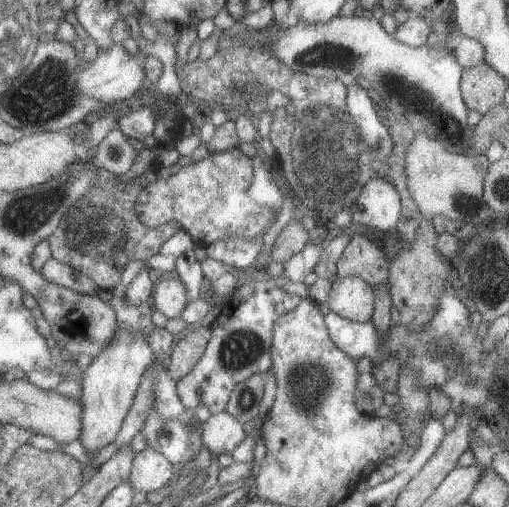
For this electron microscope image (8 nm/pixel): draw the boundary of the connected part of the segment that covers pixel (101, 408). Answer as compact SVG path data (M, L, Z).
M115 323L115 331L105 347L97 355L91 357L91 365L87 367L87 379L83 381L83 405L87 409L83 419L83 447L89 451L111 445L117 433L127 423L131 405L137 403L137 395L143 387L143 377L155 363L155 351L151 347L151 337L141 329L125 327Z

